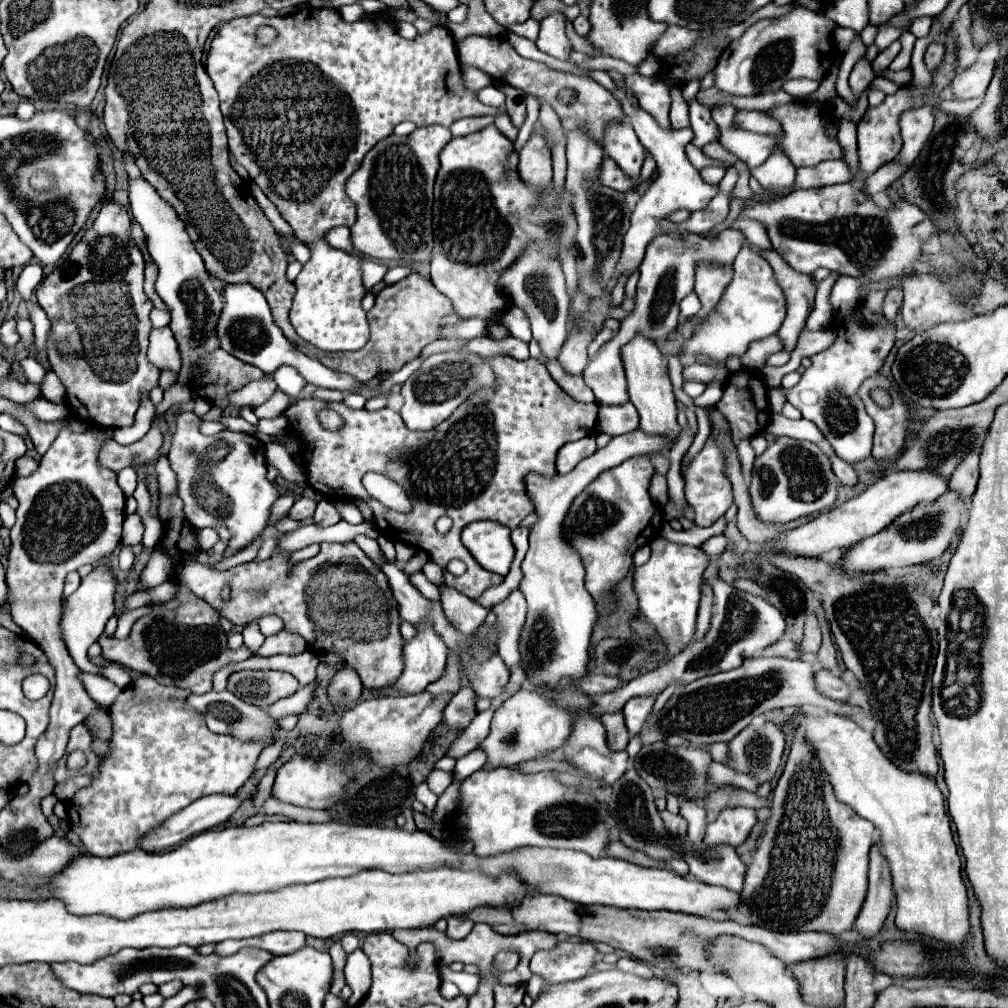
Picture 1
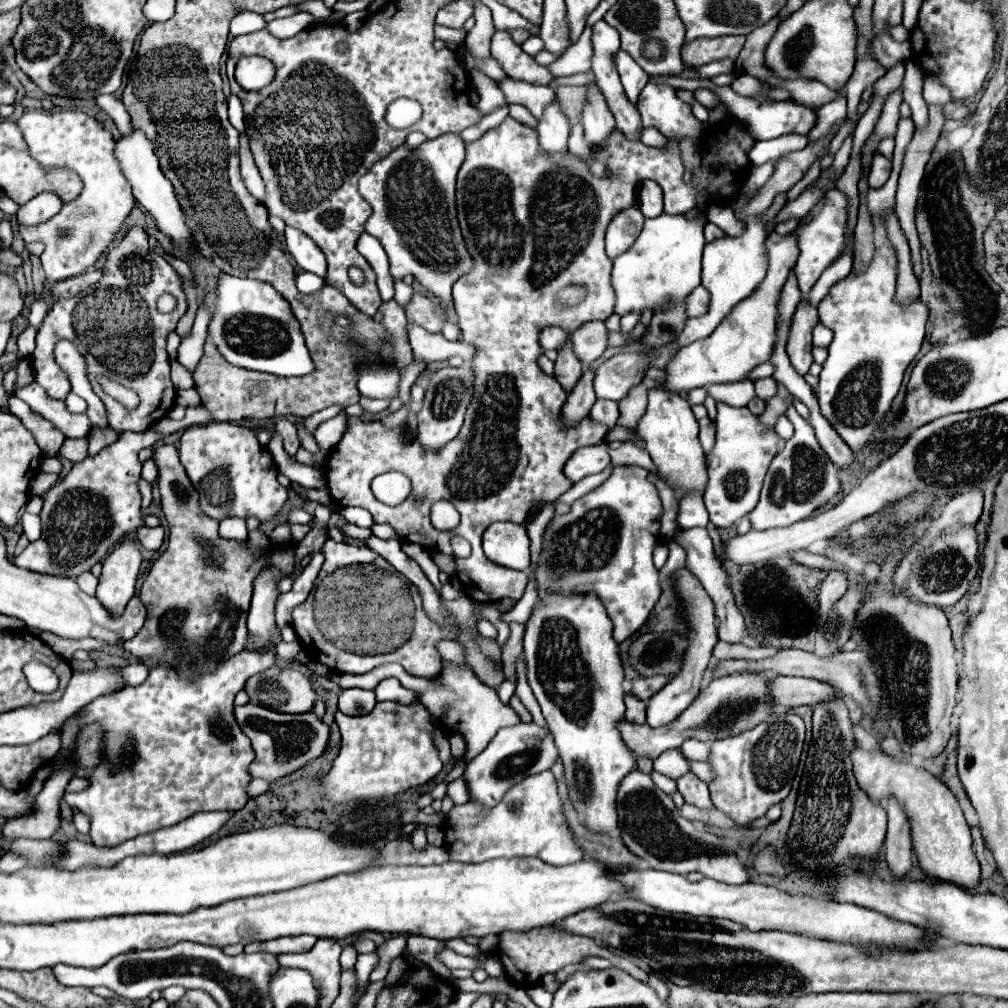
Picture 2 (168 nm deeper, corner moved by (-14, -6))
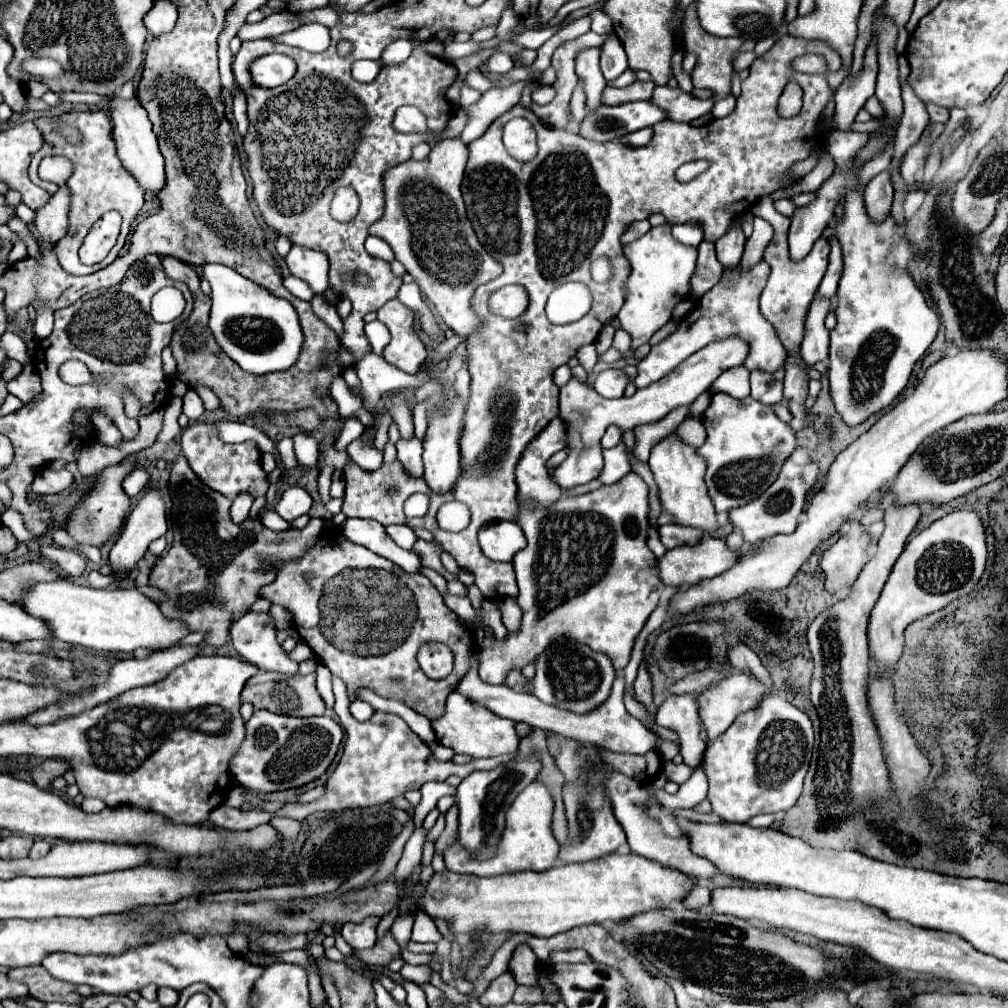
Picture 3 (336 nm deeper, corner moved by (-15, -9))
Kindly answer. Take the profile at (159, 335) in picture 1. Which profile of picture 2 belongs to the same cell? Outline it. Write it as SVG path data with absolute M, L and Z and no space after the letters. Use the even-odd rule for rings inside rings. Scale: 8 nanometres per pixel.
M172 361L170 367L172 367L172 383L174 383L176 389L190 389L190 387L194 387L190 371L186 371L178 361Z

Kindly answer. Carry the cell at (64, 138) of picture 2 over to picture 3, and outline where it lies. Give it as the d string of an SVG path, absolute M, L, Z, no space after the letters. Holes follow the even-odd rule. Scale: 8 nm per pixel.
M95 110L95 112L65 112L61 116L53 116L53 118L47 118L47 116L41 116L41 118L35 118L33 120L35 126L39 126L39 132L43 134L43 146L41 150L33 156L31 160L31 166L29 166L29 176L31 180L41 186L43 190L47 190L49 194L55 194L57 192L57 186L53 182L45 182L39 178L37 174L37 166L39 162L45 158L45 156L55 156L55 154L63 154L67 156L73 164L75 164L75 170L73 170L73 176L67 180L67 188L71 190L71 210L69 210L69 228L67 228L67 234L53 246L53 252L59 260L59 264L63 266L63 270L67 270L67 274L73 274L73 276L83 276L83 274L93 274L105 266L109 266L119 250L123 248L125 244L125 238L131 230L131 222L135 220L137 212L141 210L143 206L143 190L137 186L137 182L127 174L127 170L121 166L119 158L115 156L115 142L111 138L111 120L109 116L103 112L103 110ZM63 126L75 126L75 130L79 130L81 134L81 142L79 144L73 144L73 142L67 142L67 138L63 138L63 132L61 128ZM109 210L117 210L123 218L123 224L121 224L121 234L117 238L117 244L115 248L107 254L107 258L95 266L85 266L79 262L79 256L77 256L77 250L79 246L83 244L83 238L87 236L87 232L91 230L91 226Z

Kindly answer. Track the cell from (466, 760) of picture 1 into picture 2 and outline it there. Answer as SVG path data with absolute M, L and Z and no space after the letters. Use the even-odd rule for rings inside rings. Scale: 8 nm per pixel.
M462 777L448 785L448 797L452 799L454 805L462 805L462 803L470 801L470 795L466 793L466 781Z

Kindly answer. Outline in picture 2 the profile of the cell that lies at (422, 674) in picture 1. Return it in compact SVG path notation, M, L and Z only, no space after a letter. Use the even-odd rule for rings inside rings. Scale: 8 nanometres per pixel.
M398 663L382 665L376 667L364 675L348 675L348 673L334 673L332 681L338 683L340 687L360 687L360 689L374 689L380 681L396 677L406 689L418 691L420 693L420 703L444 723L446 729L460 733L466 741L466 759L474 759L482 749L488 747L492 737L498 733L502 727L512 727L520 721L516 711L510 705L504 705L496 693L496 689L484 685L468 667L454 667L454 665L444 665L444 671L440 679L418 679L405 672Z

